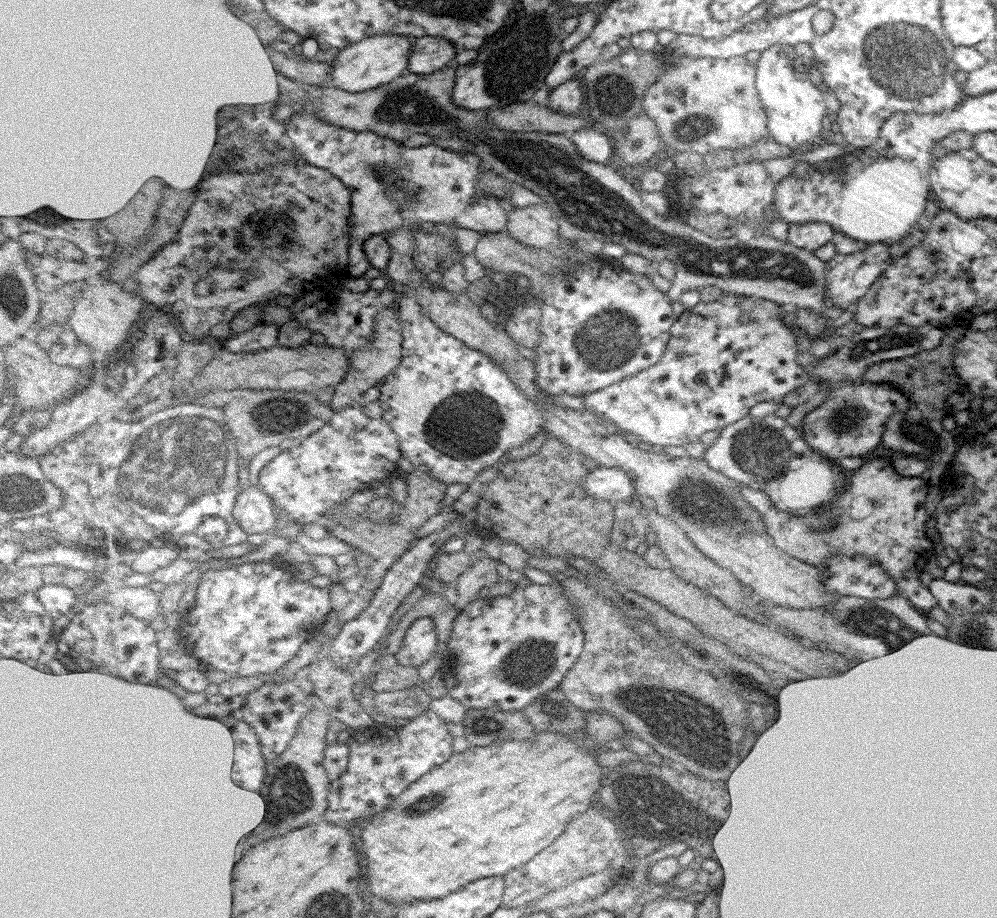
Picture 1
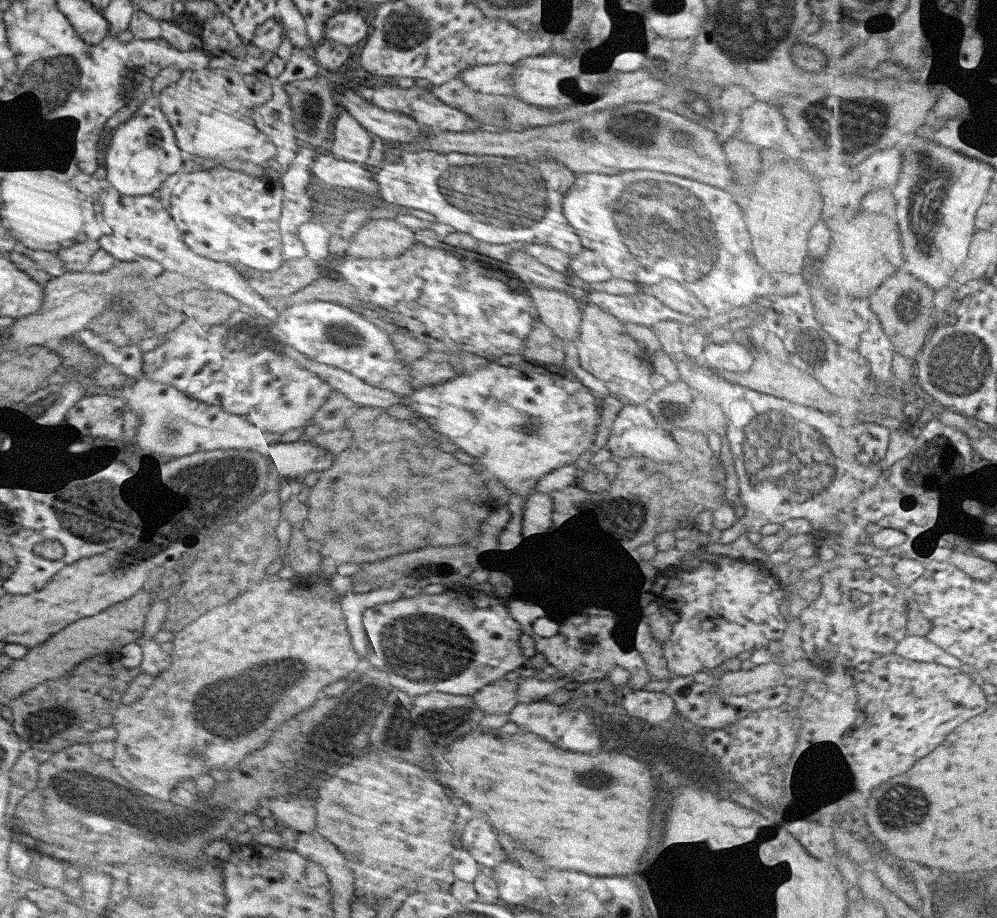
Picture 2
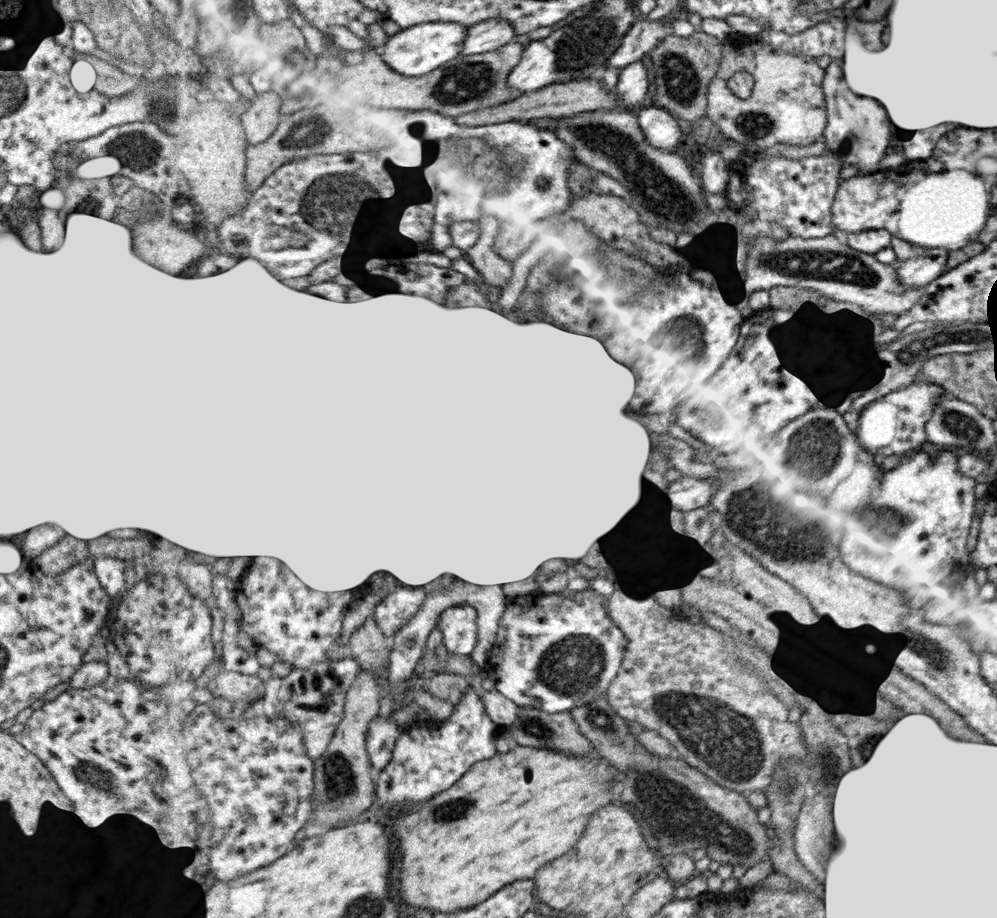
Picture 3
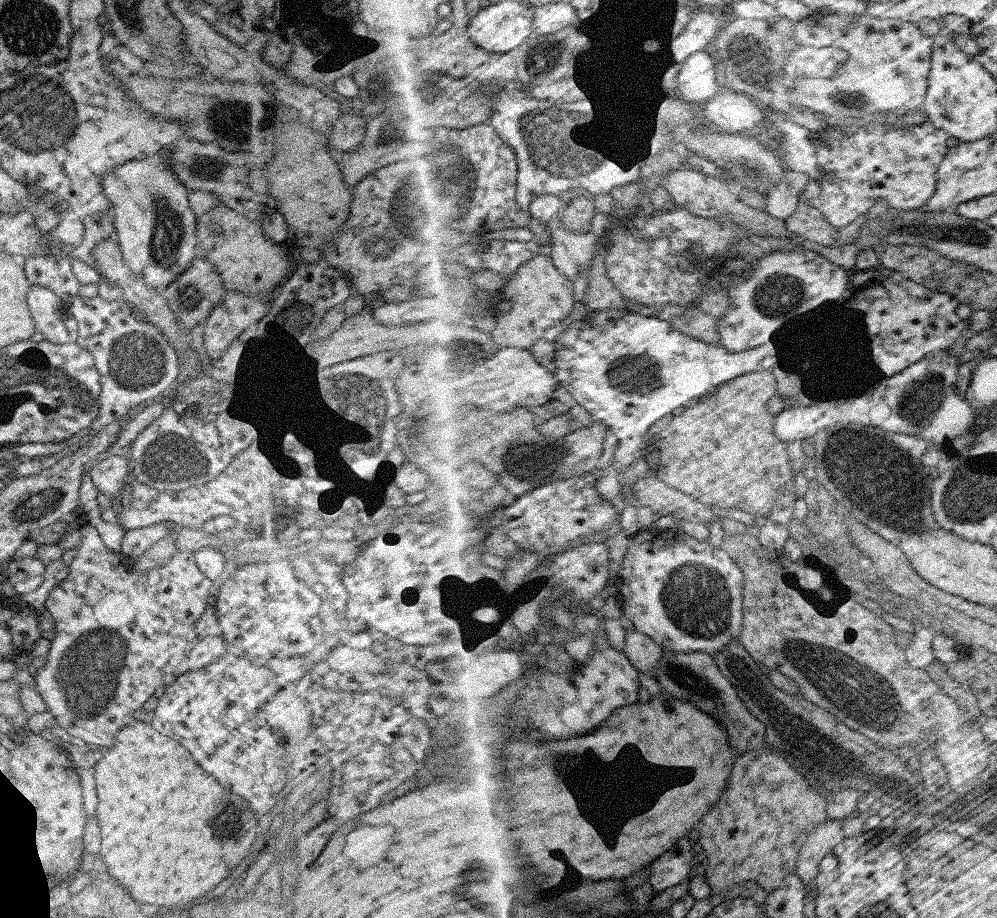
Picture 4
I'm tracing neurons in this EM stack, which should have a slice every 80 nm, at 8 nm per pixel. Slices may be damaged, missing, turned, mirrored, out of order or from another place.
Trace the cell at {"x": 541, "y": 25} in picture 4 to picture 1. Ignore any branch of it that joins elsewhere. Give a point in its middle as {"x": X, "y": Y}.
{"x": 433, "y": 54}

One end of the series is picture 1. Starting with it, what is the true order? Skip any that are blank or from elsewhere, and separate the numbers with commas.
1, 3, 4, 2

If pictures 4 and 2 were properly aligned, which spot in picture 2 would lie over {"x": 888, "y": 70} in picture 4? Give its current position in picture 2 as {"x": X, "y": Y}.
{"x": 206, "y": 123}

